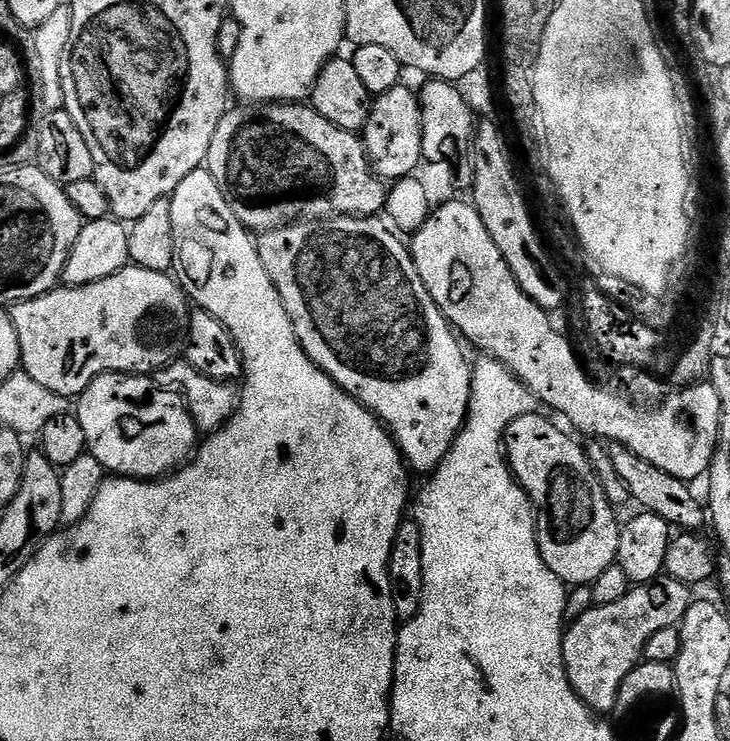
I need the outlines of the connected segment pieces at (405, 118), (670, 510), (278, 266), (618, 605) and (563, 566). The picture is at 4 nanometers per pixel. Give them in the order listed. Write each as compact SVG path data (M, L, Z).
M397 86L386 90L372 101L372 113L362 129L364 149L372 170L385 182L395 182L411 177L424 160L422 150L422 114L420 97L415 91Z
M609 443L607 445L610 462L614 462L614 470L618 470L618 478L626 482L626 490L633 501L640 503L639 507L646 512L653 512L658 518L665 520L668 525L680 530L700 530L706 524L706 508L703 503L696 501L685 481L674 478L674 474L666 474L666 470L658 470L646 458L638 458L634 450L621 444Z
M333 216L322 221L301 220L273 232L259 233L255 245L266 274L270 274L270 282L282 298L282 306L294 326L294 334L298 338L301 350L343 392L349 392L363 408L367 408L380 421L381 425L390 433L392 439L396 441L396 446L400 449L400 455L404 457L405 465L413 473L431 474L446 458L446 454L452 449L452 443L456 441L457 434L468 419L468 403L472 401L473 365L470 360L468 364L467 358L464 357L464 352L460 349L461 341L458 339L452 325L440 313L434 298L430 298L430 290L426 290L426 286L416 269L416 264L412 261L409 245L405 241L403 244L399 240L401 237L383 219L381 220L376 216Z
M661 575L648 584L629 587L626 598L618 598L618 602L598 604L588 608L580 618L569 623L564 634L564 665L570 686L576 691L576 697L597 714L615 713L618 690L622 682L626 682L626 674L630 674L630 670L634 670L637 664L644 660L646 642L651 636L658 634L658 630L675 628L679 625L693 602L692 592L693 589L689 585Z
M540 415L519 416L514 422L510 422L504 431L502 451L513 476L532 501L536 537L546 566L550 566L550 570L558 574L558 578L564 581L565 585L592 585L598 574L602 574L602 570L616 563L622 524L621 521L616 521L617 509L606 498L585 445L571 440L558 425L551 424L546 417Z

